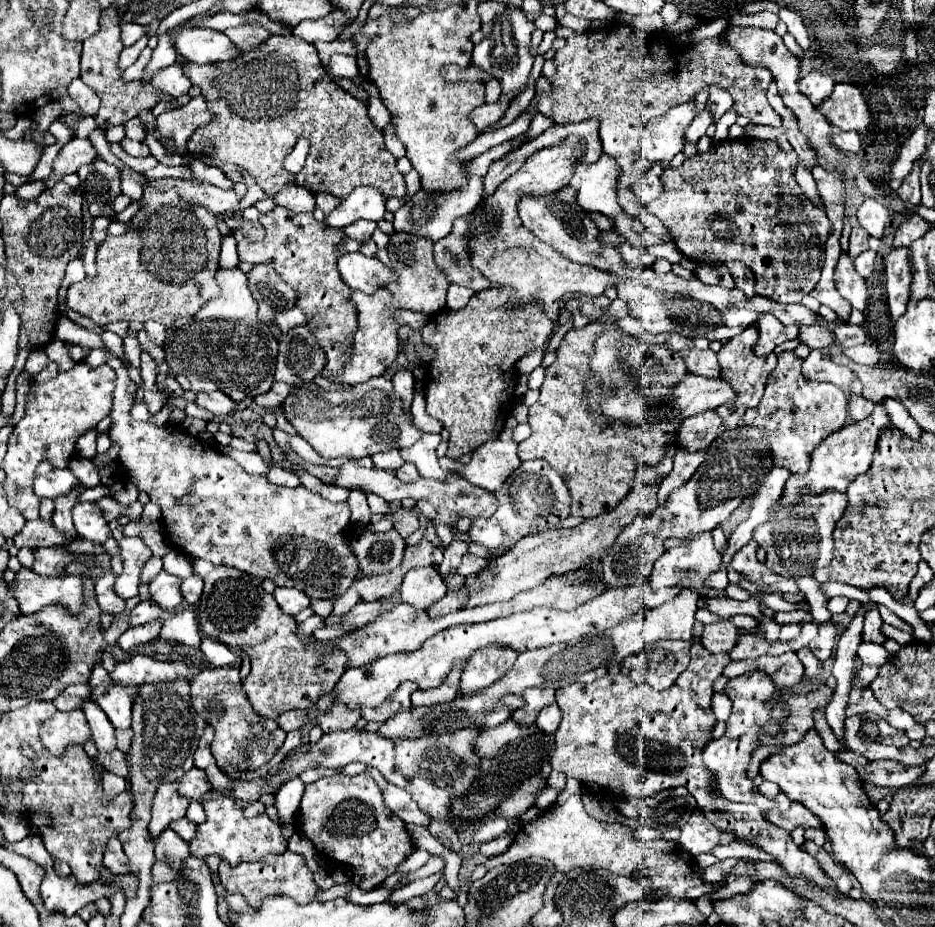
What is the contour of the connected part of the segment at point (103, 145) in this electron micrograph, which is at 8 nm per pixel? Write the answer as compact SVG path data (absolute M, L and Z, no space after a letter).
M98 128L92 131L88 138L103 160L115 165L119 170L124 167L124 163L112 153L110 144Z

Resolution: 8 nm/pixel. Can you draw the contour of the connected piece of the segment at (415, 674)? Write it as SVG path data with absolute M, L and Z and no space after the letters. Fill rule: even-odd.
M643 580L641 584L633 584L633 586L609 588L607 592L597 596L595 600L591 600L583 606L577 606L575 610L569 610L569 612L553 610L553 608L535 608L529 612L519 612L519 614L513 614L507 618L491 620L485 624L463 624L463 626L447 628L447 630L435 634L433 638L429 638L427 642L423 642L423 646L415 652L391 654L391 656L381 658L377 662L371 662L371 664L365 664L359 668L349 668L341 676L341 680L335 684L335 688L331 690L331 696L339 704L345 704L349 710L355 710L361 706L379 706L381 702L391 698L391 694L403 682L417 682L421 690L429 690L429 688L439 686L447 678L447 674L451 672L455 660L467 662L475 650L485 648L489 644L511 646L513 650L525 652L525 650L543 648L543 646L549 646L555 642L569 642L571 638L579 638L585 634L597 634L597 632L603 632L611 626L617 626L623 620L629 620L631 616L639 614L645 608L657 608L663 602L675 600L675 596L679 596L683 586L685 584L673 586L673 588L653 590L649 580Z

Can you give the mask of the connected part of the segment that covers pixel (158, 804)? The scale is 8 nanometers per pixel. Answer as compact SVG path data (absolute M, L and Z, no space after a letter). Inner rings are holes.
M167 782L159 786L153 798L153 818L149 824L149 832L153 836L159 836L169 826L169 822L183 818L189 802L191 802L189 798L177 792L177 782Z

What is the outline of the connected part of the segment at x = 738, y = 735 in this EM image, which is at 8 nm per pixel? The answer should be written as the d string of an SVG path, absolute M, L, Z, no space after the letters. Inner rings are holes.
M755 670L755 672L749 672L735 680L729 680L727 686L723 688L723 694L727 694L727 698L733 702L733 712L727 720L725 734L707 746L707 750L703 752L703 760L705 760L705 766L711 768L711 772L717 776L717 794L725 796L731 802L753 802L753 804L759 804L761 808L773 806L773 800L761 796L761 792L757 792L757 786L753 784L753 780L747 778L747 764L749 764L751 754L761 746L759 734L763 734L763 732L767 732L769 736L783 734L783 724L789 716L789 710L781 704L783 692L785 690L777 688L775 682L769 678L769 674L761 672L761 670ZM769 700L777 700L779 704L767 706L765 702L769 702Z

